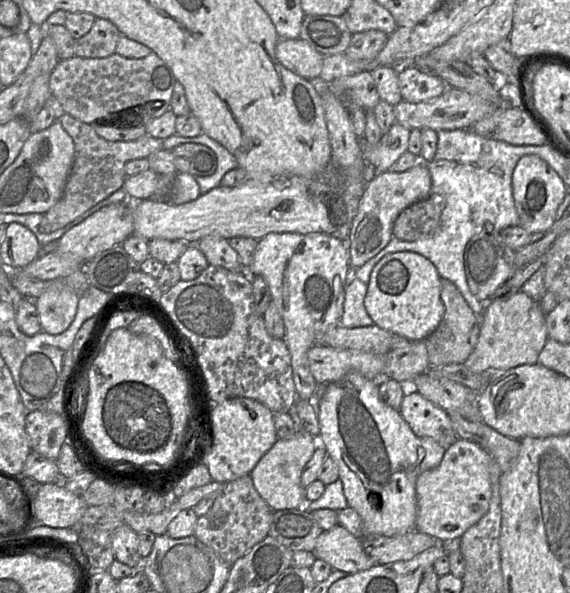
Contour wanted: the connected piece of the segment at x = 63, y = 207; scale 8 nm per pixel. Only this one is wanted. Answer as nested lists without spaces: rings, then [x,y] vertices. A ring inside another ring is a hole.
[[[67,113],[59,117],[58,122],[73,139],[75,158],[62,197],[44,214],[45,217],[39,228],[41,233],[51,233],[65,227],[87,210],[121,189],[126,179],[125,164],[127,162],[147,158],[153,152],[163,150],[164,139],[155,138],[147,134],[134,141],[108,141],[100,137],[90,124],[84,123]]]

